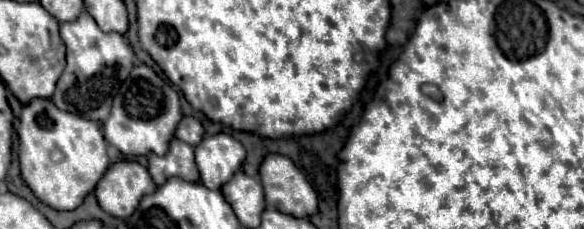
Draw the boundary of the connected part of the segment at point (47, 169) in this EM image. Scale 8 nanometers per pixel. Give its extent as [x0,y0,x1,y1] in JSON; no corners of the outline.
[18,99,110,211]

